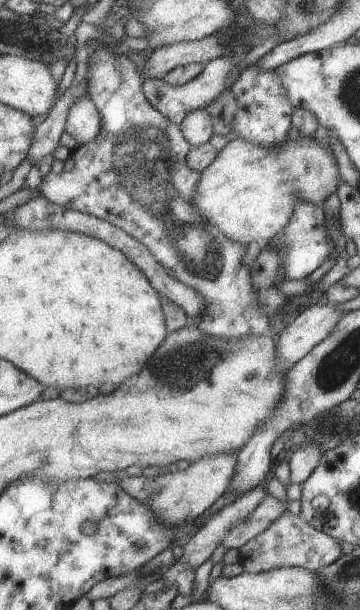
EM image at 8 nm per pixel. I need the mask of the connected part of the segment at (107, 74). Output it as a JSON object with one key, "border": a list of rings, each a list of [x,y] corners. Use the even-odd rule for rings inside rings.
{"border":[[[95,43],[91,47],[91,61],[89,67],[88,77],[90,79],[90,95],[97,103],[99,110],[102,112],[104,120],[104,129],[101,136],[92,143],[83,147],[78,146],[75,150],[77,168],[72,171],[65,171],[61,175],[57,173],[49,172],[41,184],[41,192],[54,203],[67,207],[68,209],[75,209],[82,213],[89,213],[90,215],[99,217],[100,219],[109,221],[124,231],[127,231],[130,235],[133,235],[136,239],[139,239],[142,243],[145,243],[153,254],[167,267],[170,274],[176,277],[183,284],[188,287],[194,288],[206,301],[206,310],[200,323],[194,322],[195,325],[199,325],[200,331],[203,334],[209,336],[215,336],[225,340],[245,340],[252,336],[263,336],[267,335],[270,326],[266,315],[260,310],[260,299],[258,298],[258,291],[254,289],[251,278],[251,269],[243,262],[244,254],[246,253],[246,247],[233,239],[230,239],[220,228],[207,222],[194,207],[194,196],[197,194],[199,183],[201,182],[202,173],[192,169],[188,165],[189,153],[194,149],[191,141],[187,139],[186,134],[181,126],[175,124],[167,115],[164,115],[161,110],[157,109],[150,99],[147,98],[144,84],[145,79],[140,73],[140,69],[133,63],[133,59],[129,59],[128,55],[118,55],[115,53],[109,53],[109,51],[103,50],[107,44]]]}

